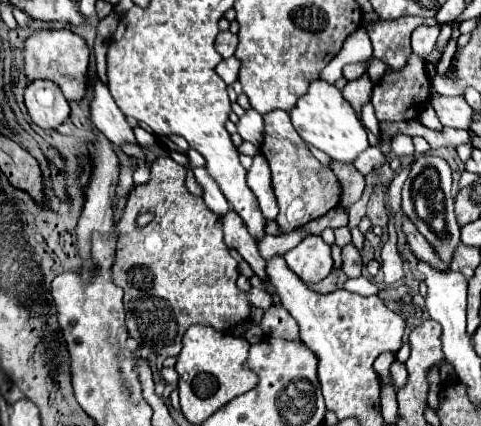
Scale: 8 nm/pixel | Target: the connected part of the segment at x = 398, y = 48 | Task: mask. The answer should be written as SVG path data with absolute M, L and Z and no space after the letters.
M416 16L379 21L364 21L364 29L374 45L374 57L384 61L390 69L402 69L408 63L408 57L412 55L410 35L418 25L436 25L434 19Z

